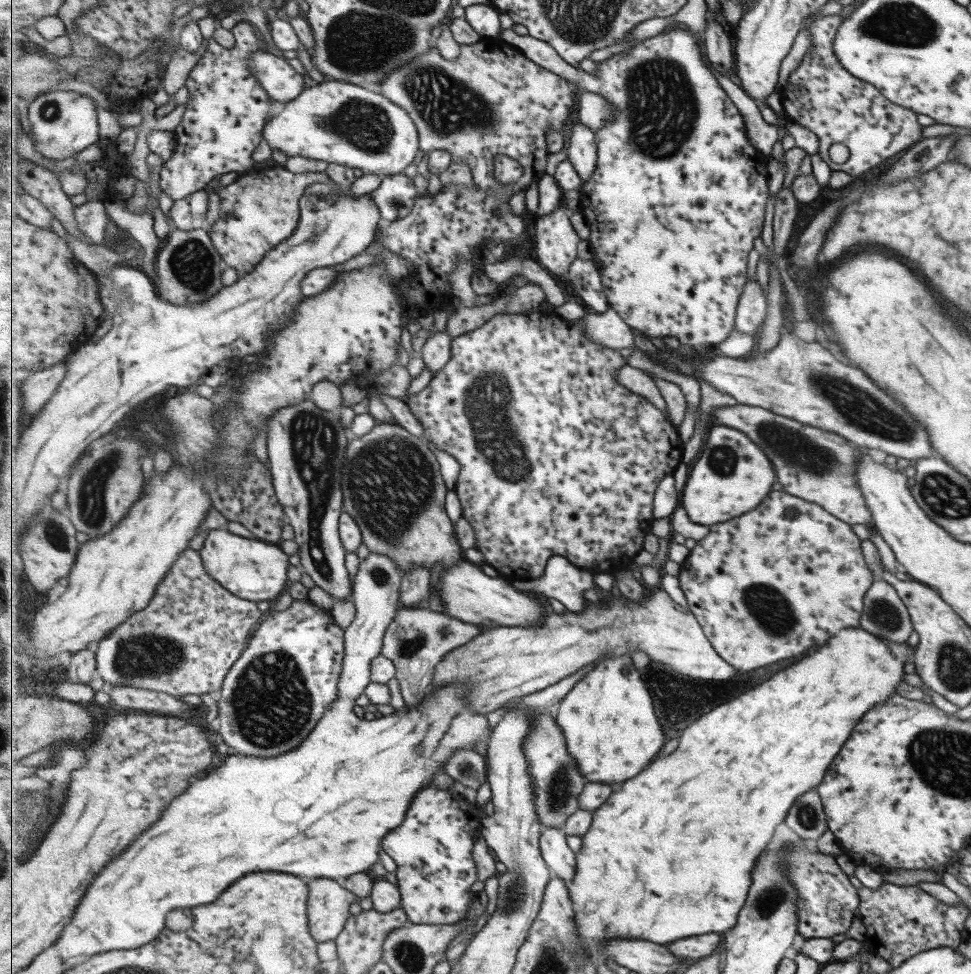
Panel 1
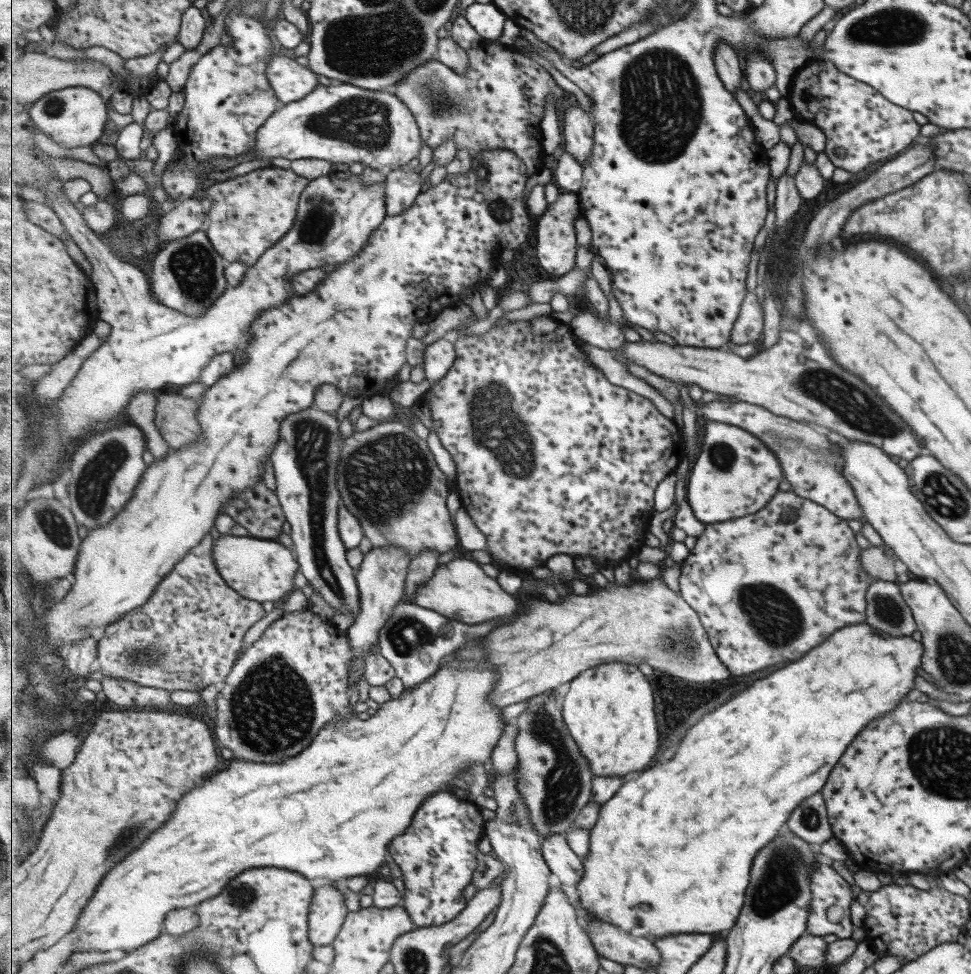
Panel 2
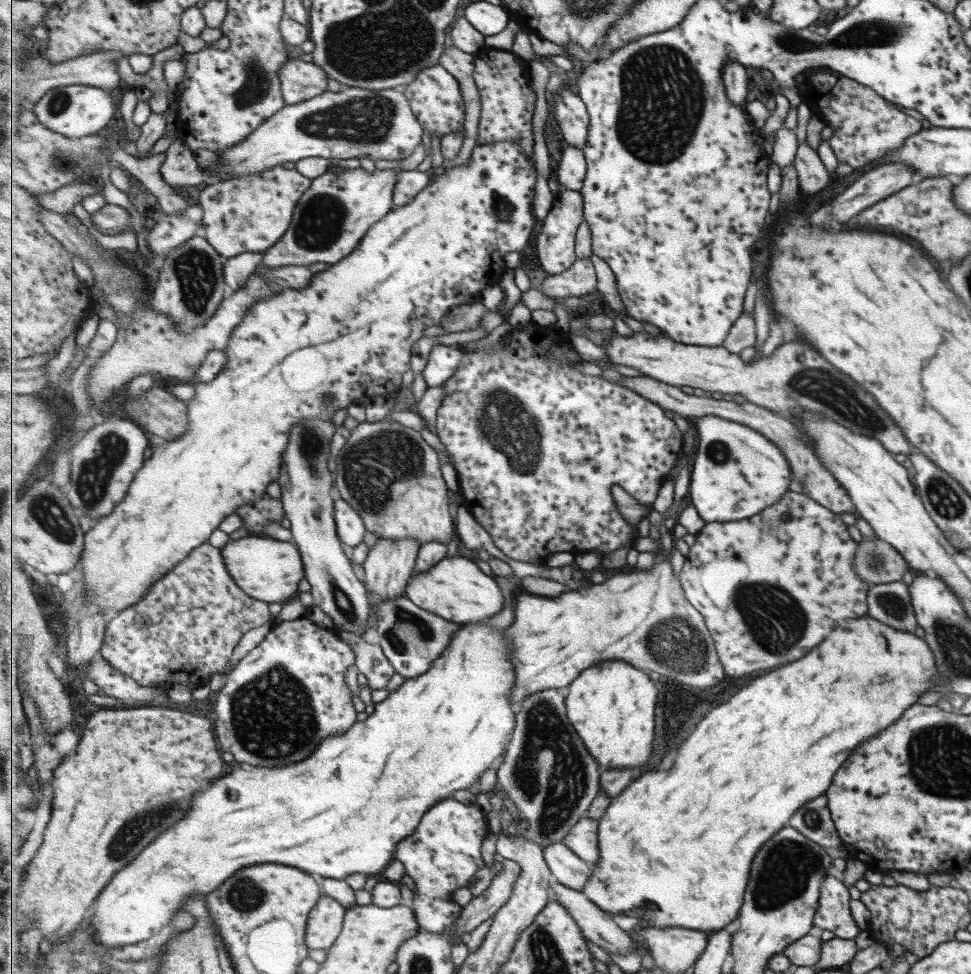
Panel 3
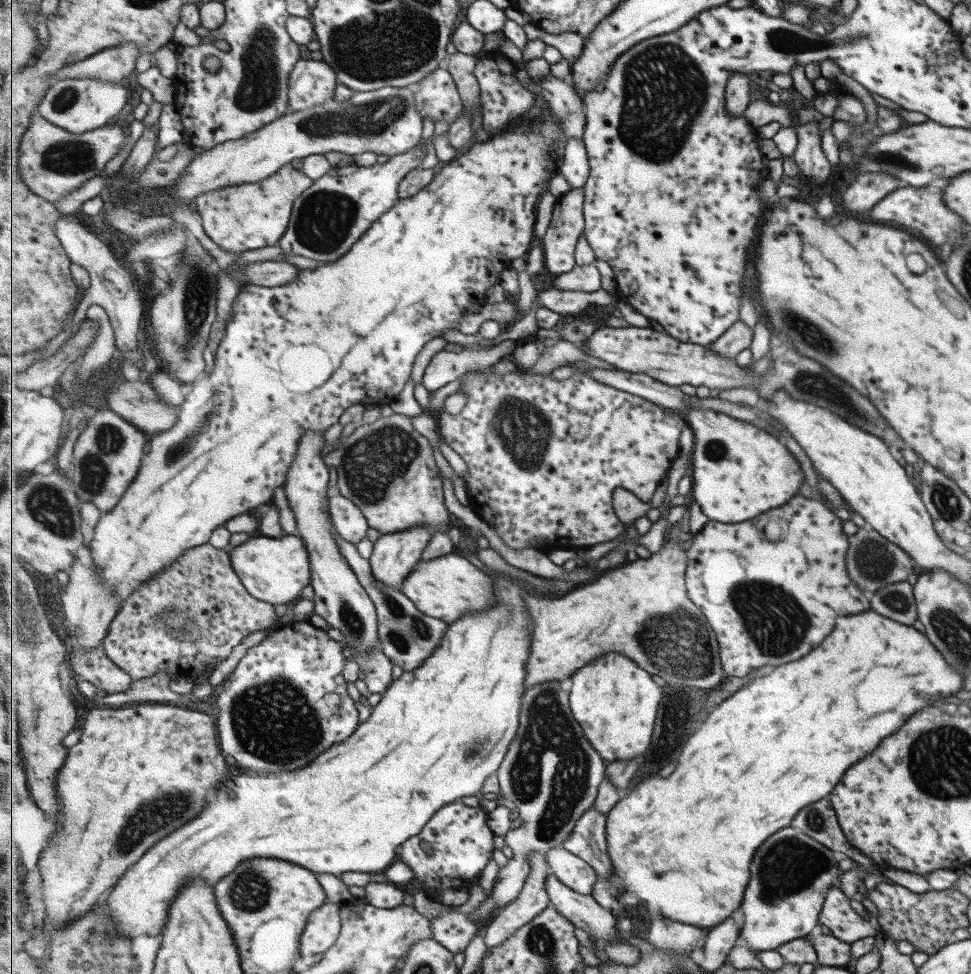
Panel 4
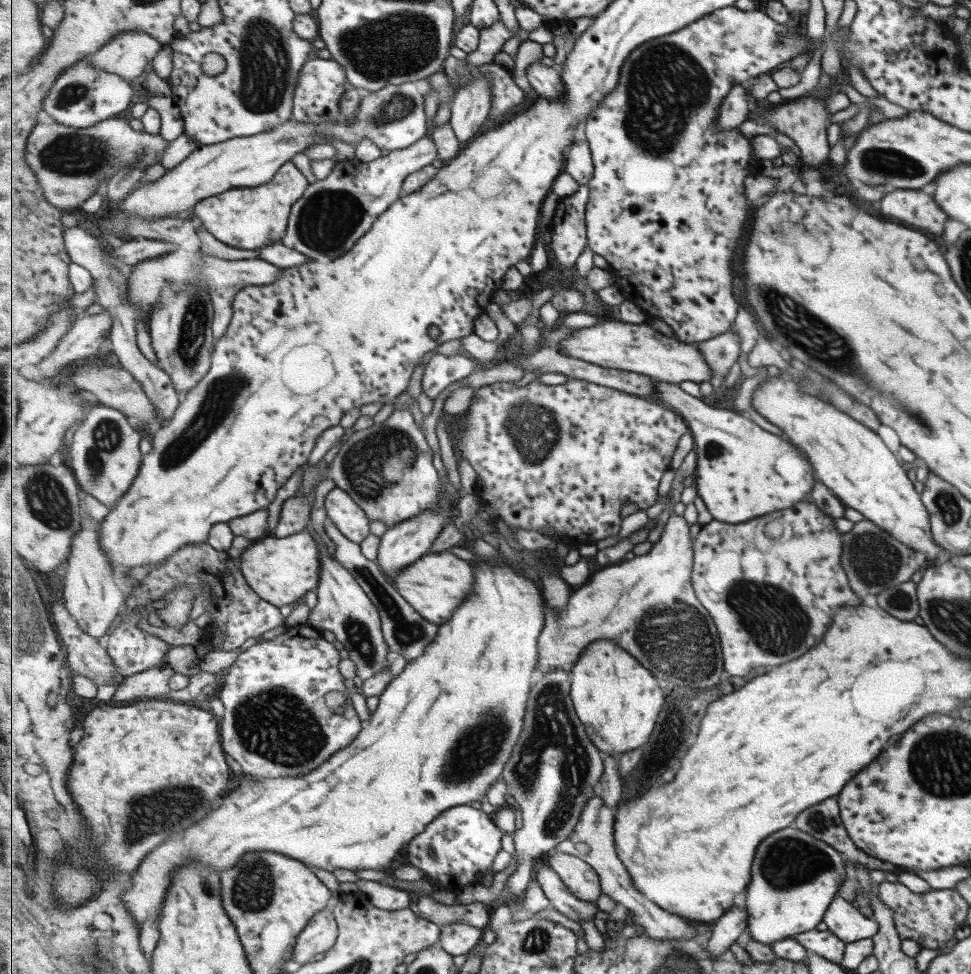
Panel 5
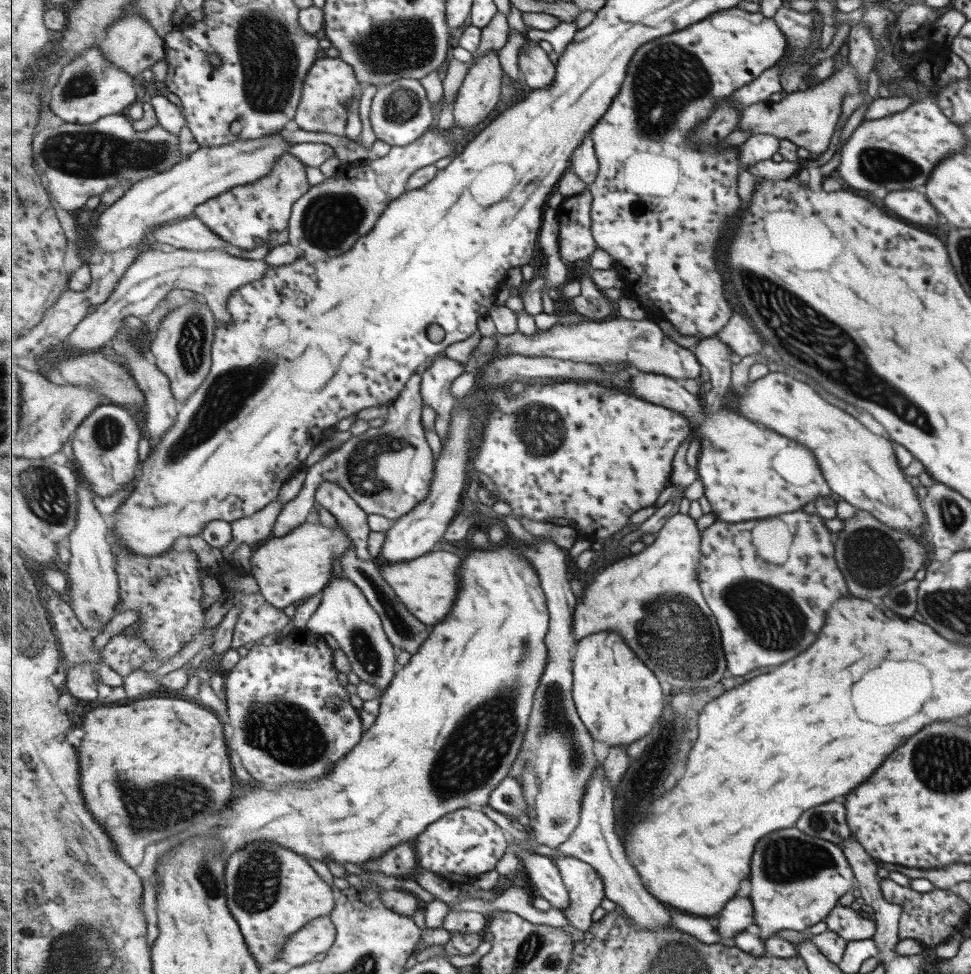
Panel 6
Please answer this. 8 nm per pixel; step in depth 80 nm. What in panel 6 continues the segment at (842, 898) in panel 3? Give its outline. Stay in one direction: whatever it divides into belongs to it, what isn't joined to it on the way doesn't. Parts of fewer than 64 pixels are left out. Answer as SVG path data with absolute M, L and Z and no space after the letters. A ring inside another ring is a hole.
M838 902L823 921L826 928L846 942L871 939L876 926L862 913L855 913L849 905Z

